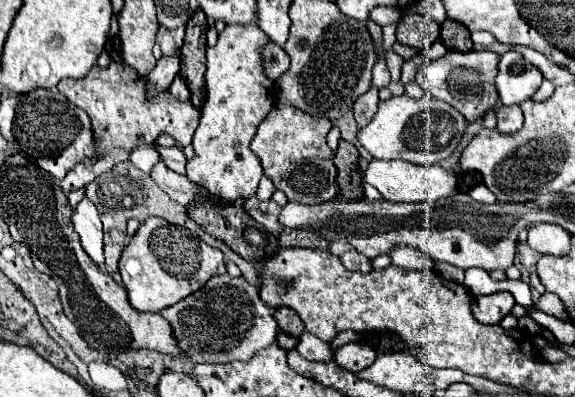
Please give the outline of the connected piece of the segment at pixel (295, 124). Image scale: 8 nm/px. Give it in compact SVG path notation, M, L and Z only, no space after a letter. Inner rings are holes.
M277 102L253 136L251 150L261 160L265 176L271 178L277 190L285 192L289 202L323 204L337 196L337 168L333 164L335 154L325 142L331 126L333 124L329 120L309 116L299 108Z

